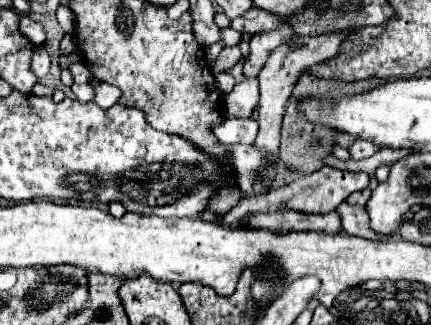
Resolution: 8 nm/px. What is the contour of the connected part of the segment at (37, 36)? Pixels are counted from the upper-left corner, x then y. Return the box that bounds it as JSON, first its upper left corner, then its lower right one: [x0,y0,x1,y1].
[19,16,45,44]

